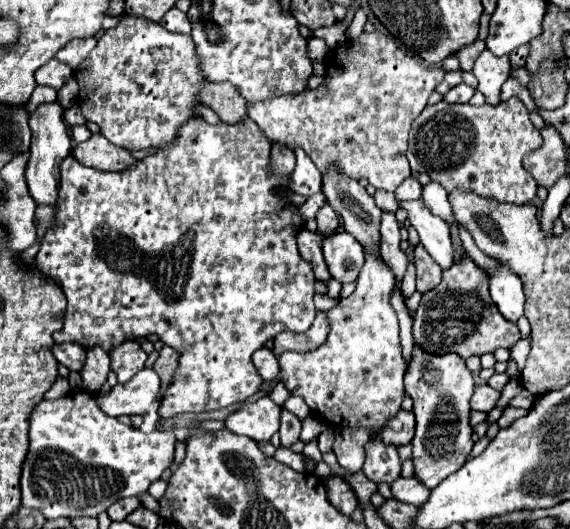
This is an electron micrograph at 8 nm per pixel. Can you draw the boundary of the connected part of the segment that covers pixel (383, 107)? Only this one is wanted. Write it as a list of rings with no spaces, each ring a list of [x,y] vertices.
[[[364,32],[358,40],[348,42],[346,50],[334,50],[330,66],[326,70],[326,82],[320,88],[248,104],[248,116],[260,126],[270,142],[282,142],[290,150],[302,148],[322,174],[332,162],[336,162],[350,178],[368,178],[374,188],[394,192],[410,176],[406,150],[412,120],[420,116],[428,102],[428,96],[442,82],[444,74],[446,70],[442,66],[432,68],[408,56],[392,38],[380,32]]]

